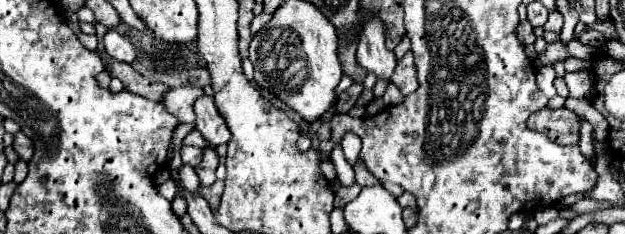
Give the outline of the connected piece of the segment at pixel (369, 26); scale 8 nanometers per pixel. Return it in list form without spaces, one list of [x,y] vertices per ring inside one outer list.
[[[377,19],[367,21],[361,31],[361,41],[357,47],[357,61],[367,71],[375,73],[377,79],[389,81],[395,71],[397,57],[393,51],[385,47],[383,25]]]

